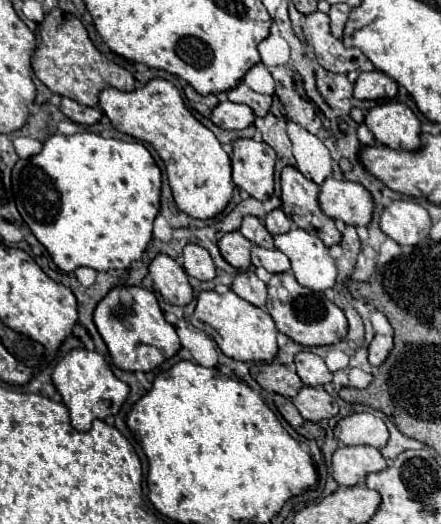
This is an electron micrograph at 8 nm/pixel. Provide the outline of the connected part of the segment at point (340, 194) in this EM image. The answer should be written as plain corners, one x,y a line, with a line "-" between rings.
328,178
320,186
318,200
326,216
342,220
348,226
368,226
372,220
372,196
358,182

